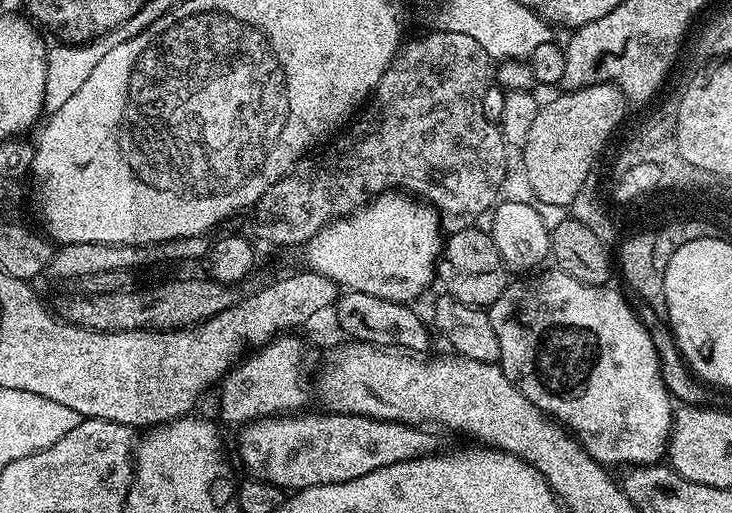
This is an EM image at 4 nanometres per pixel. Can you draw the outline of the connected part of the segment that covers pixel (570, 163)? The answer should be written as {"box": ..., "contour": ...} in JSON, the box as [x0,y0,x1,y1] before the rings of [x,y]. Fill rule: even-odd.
{"box":[522,88,620,209],"contour":[[[592,88],[568,97],[556,94],[549,104],[541,103],[522,149],[524,176],[532,187],[533,197],[567,209],[586,180],[584,173],[592,156],[619,117],[620,95],[610,88]]]}

